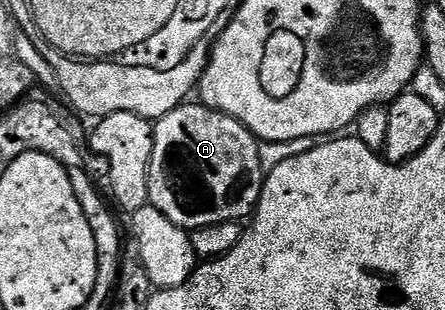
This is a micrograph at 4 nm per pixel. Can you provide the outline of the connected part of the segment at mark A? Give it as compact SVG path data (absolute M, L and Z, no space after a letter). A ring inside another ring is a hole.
M190 100L153 123L154 143L148 168L149 205L155 206L172 224L189 232L208 224L242 222L258 208L264 173L260 164L259 139L232 116Z

